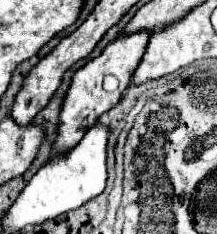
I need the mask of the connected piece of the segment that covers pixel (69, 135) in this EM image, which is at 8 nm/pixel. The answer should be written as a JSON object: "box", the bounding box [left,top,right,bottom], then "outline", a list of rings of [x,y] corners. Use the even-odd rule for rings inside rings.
{"box":[52,31,150,155],"outline":[[[140,31],[136,35],[120,35],[102,51],[102,55],[98,55],[96,59],[90,59],[84,67],[80,67],[72,75],[72,83],[66,91],[66,97],[64,97],[64,103],[60,109],[58,135],[56,135],[56,141],[52,145],[52,155],[60,155],[60,153],[66,155],[66,151],[70,151],[70,147],[78,145],[78,141],[96,123],[96,119],[120,101],[120,93],[130,85],[132,73],[138,67],[142,53],[146,51],[148,39],[150,39],[150,33],[146,33],[146,31]],[[108,75],[112,75],[118,81],[118,87],[112,91],[104,87],[104,79]]]}

